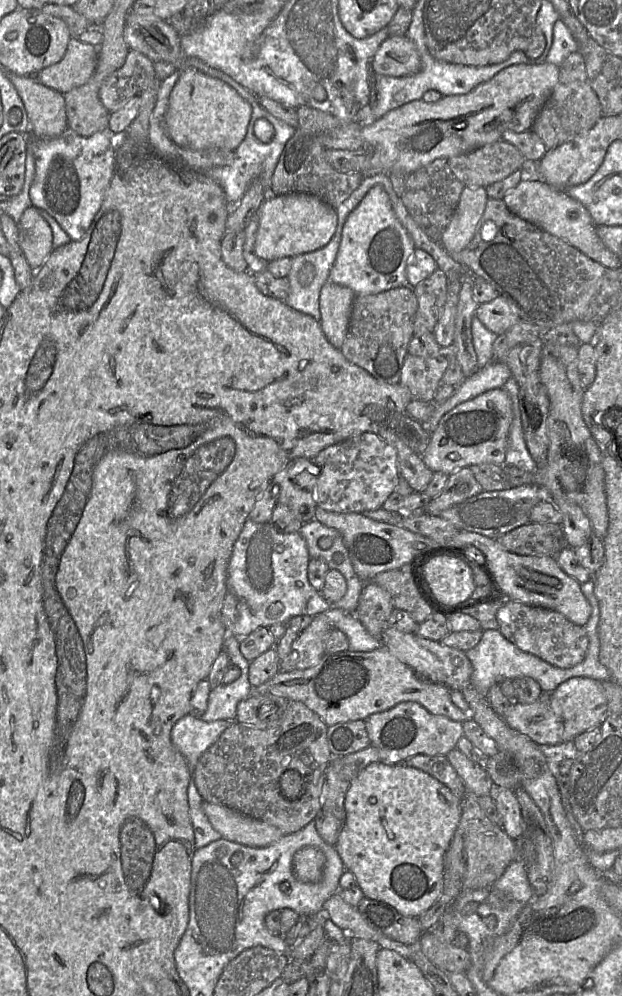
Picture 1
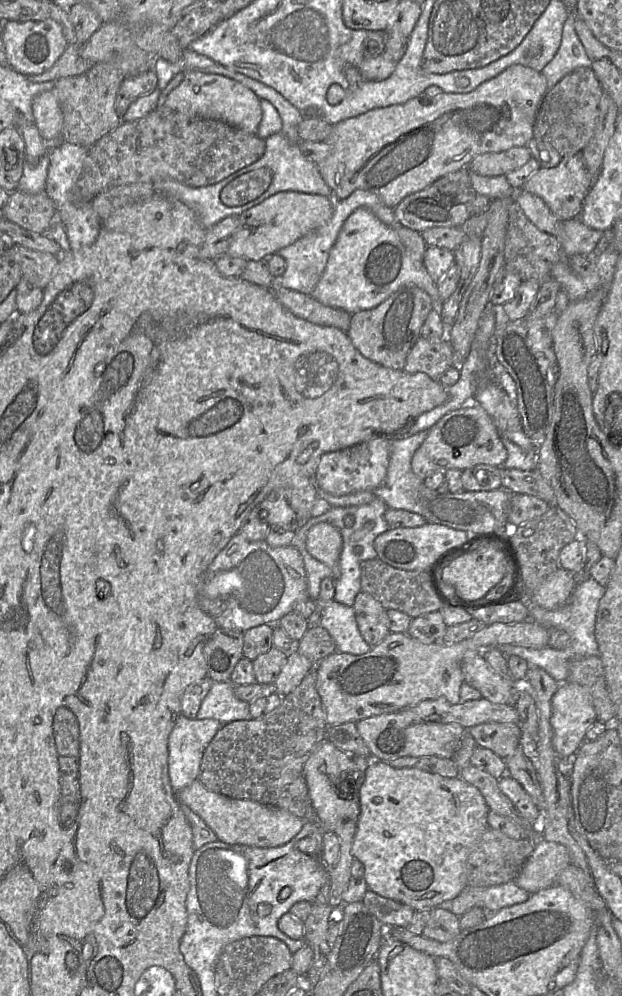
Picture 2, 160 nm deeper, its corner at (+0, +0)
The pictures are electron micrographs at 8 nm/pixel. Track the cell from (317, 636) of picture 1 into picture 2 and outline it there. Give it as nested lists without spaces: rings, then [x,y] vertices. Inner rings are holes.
[[[293,649],[288,653],[287,660],[274,683],[274,692],[282,697],[286,696],[315,666],[316,664]]]

